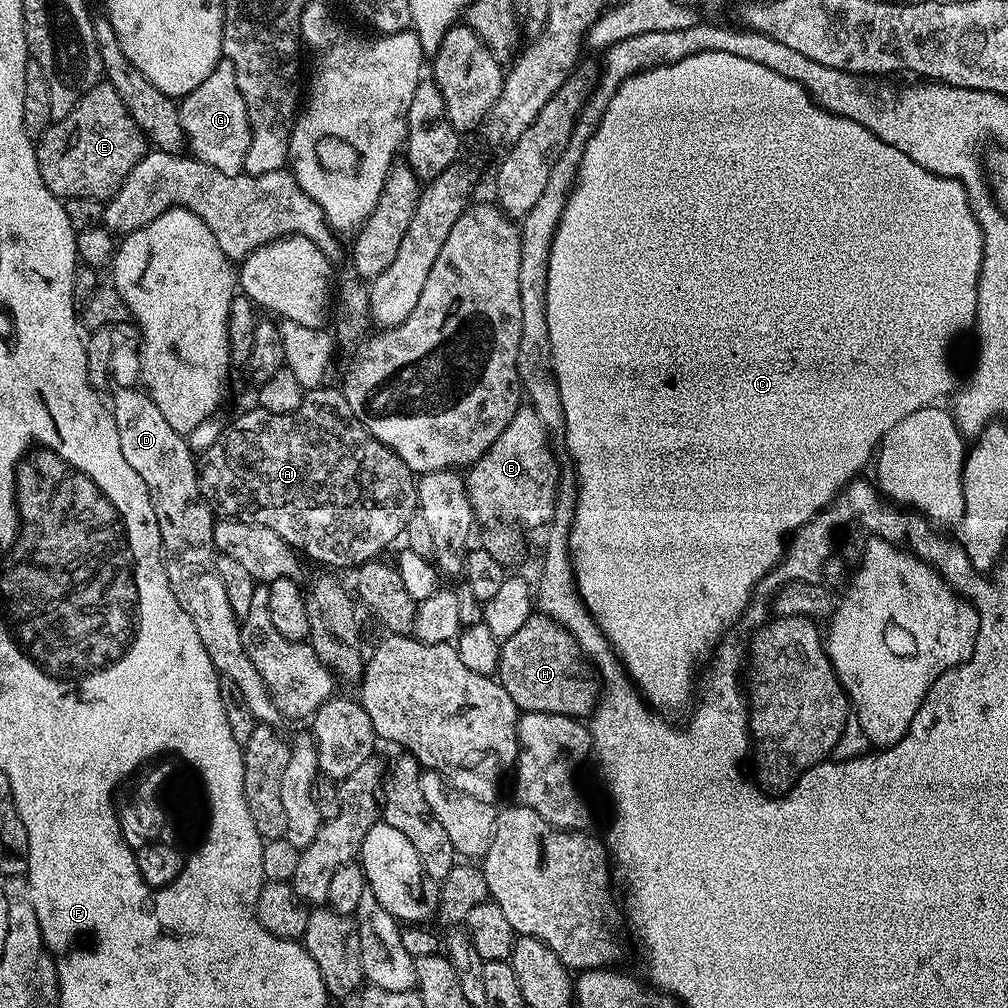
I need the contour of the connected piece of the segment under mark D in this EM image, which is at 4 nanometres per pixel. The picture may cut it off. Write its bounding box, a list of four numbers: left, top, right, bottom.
[110,388,282,729]

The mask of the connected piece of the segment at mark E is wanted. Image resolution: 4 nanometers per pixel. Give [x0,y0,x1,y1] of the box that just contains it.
[35,82,150,202]

